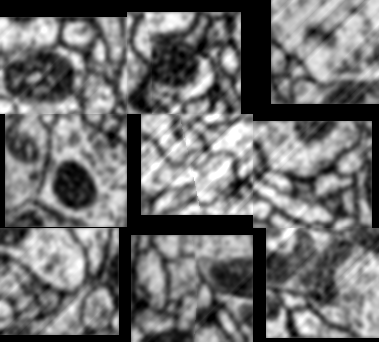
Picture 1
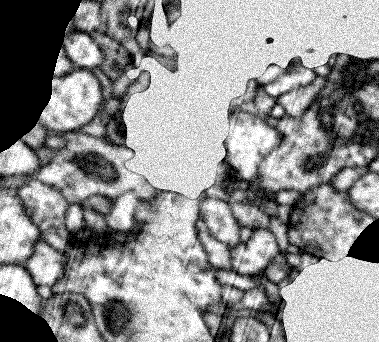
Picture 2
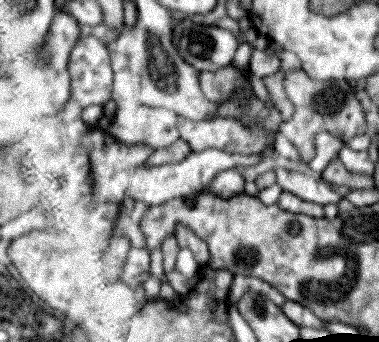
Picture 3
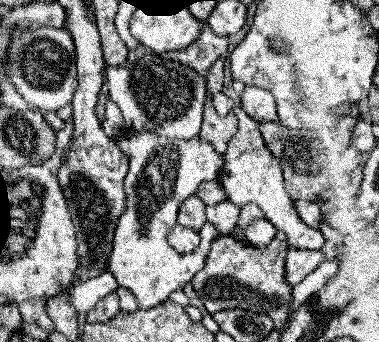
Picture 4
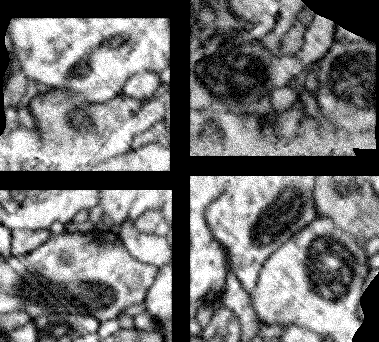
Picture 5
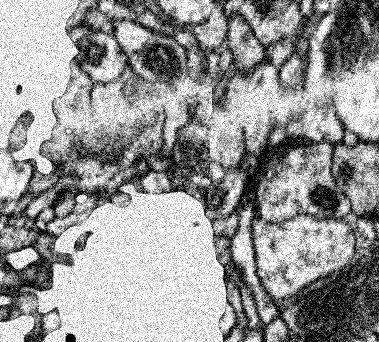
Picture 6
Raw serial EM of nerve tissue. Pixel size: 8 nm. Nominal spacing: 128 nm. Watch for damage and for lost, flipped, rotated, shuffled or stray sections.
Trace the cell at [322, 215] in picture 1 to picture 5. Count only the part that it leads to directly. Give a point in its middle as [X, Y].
[38, 216]

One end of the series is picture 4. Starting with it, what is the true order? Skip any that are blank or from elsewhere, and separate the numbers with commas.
4, 5, 1, 3, 2, 6

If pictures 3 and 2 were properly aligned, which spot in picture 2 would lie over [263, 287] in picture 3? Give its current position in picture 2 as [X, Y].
[347, 171]

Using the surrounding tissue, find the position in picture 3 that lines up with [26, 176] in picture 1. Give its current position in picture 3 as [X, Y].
[24, 189]

